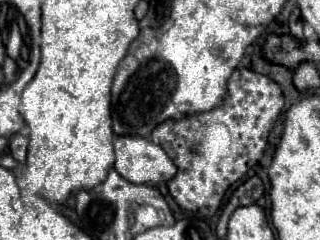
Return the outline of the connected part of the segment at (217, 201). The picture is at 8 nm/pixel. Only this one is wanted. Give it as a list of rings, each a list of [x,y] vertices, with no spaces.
[[[237,68],[229,78],[223,106],[183,120],[165,120],[159,124],[153,130],[151,140],[159,144],[179,168],[169,182],[169,194],[175,202],[183,210],[213,216],[219,210],[227,188],[241,180],[263,156],[267,136],[283,106],[285,98],[277,82],[249,68]]]

